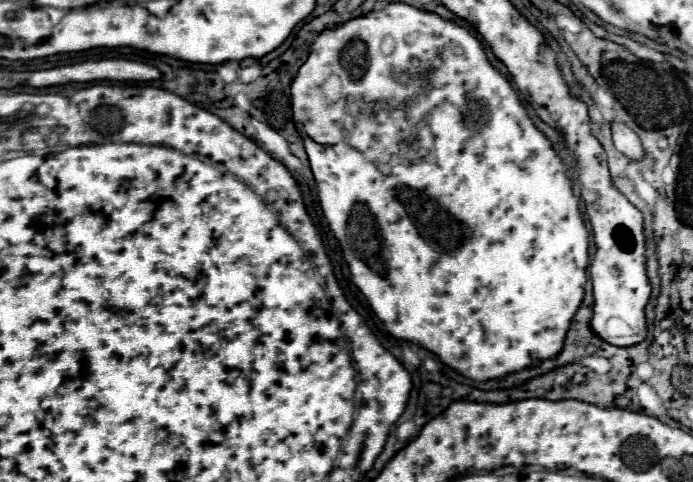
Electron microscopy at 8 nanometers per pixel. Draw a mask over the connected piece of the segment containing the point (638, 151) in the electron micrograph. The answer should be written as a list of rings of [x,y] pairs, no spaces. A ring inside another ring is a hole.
[[[613,122],[613,142],[615,142],[615,148],[629,160],[645,158],[645,150],[641,146],[639,136],[629,126],[625,126],[621,122]]]

